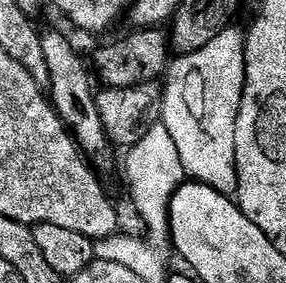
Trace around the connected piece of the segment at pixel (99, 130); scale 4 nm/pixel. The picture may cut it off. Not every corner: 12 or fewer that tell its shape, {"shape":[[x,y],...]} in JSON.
{"shape":[[44,31],[49,101],[84,157],[113,145],[78,50]]}

